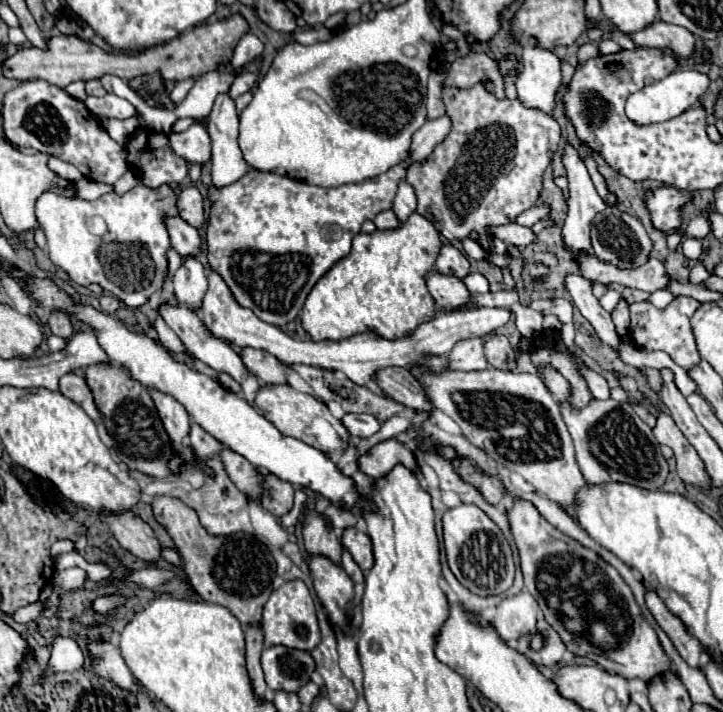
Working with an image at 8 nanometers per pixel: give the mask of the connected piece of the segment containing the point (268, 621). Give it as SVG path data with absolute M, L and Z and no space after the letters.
M291 580L291 582L285 582L279 590L271 592L267 604L263 606L261 628L265 634L265 646L267 648L277 646L277 644L285 644L287 648L311 652L319 644L321 634L319 634L319 626L317 626L315 606L313 606L313 598L311 598L305 582Z

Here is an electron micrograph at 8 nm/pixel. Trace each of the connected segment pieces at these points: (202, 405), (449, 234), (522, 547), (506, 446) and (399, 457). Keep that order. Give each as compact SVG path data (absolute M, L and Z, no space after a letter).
M13 270L13 276L23 282L23 288L45 308L59 308L65 312L73 312L81 322L91 326L97 332L97 340L101 348L107 352L111 362L117 362L125 368L131 370L131 376L139 380L147 388L157 388L161 392L171 394L175 400L179 400L189 416L203 426L211 436L215 436L221 444L229 446L237 454L245 456L251 464L257 468L265 468L271 474L279 476L281 480L287 480L291 484L303 484L305 488L311 488L319 492L323 498L327 498L333 504L343 506L341 498L345 492L353 488L353 480L345 476L337 466L317 448L297 440L297 438L287 438L283 436L269 420L265 420L249 402L237 398L231 390L223 388L217 380L211 380L195 370L191 370L187 364L175 362L169 352L155 344L149 336L133 332L129 326L125 326L121 320L101 314L91 306L73 306L71 298L61 292L51 280L35 280L29 278L21 270Z
M483 82L467 90L445 88L443 102L453 128L425 160L409 166L407 182L417 192L417 212L431 218L449 242L465 240L475 230L487 248L489 226L513 222L539 198L543 172L559 146L561 130L549 114L527 108L519 98L499 100Z
M513 498L513 506L507 510L507 518L509 518L511 534L513 534L517 550L519 550L519 564L521 564L525 588L529 594L533 594L533 598L537 600L539 608L545 614L545 620L563 638L569 652L597 662L607 672L613 670L615 674L619 674L623 678L643 678L645 682L649 682L657 674L669 670L671 660L667 658L665 650L661 648L655 630L643 618L629 586L625 584L625 580L617 574L617 570L613 566L609 566L593 550L587 550L585 546L581 546L577 540L563 536L527 500Z
M497 368L483 372L443 370L441 374L409 372L425 386L433 408L451 416L471 444L521 474L539 494L571 506L575 492L585 486L585 478L579 472L559 404L537 374L503 372Z
M393 438L375 444L367 454L363 454L357 460L359 470L371 478L379 478L379 476L387 474L397 462L403 462L407 468L417 470L415 456L401 442L397 442Z

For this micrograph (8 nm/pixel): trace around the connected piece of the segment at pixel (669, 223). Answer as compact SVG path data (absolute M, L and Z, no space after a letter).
M659 188L653 192L647 192L647 208L651 212L655 228L667 232L667 230L677 230L681 224L681 212L679 208L689 200L687 192L681 192L677 188Z

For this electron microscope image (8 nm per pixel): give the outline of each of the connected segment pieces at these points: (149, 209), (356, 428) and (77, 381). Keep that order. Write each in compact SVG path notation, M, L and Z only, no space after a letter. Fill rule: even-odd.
M135 186L123 196L111 192L91 202L45 192L35 202L35 216L47 236L51 262L63 268L75 284L101 284L107 294L113 294L129 308L139 308L165 280L165 252L171 244L163 218L177 216L175 202L177 196L169 186L157 190ZM101 250L103 256L99 258Z
M345 414L341 422L351 436L359 436L359 438L369 438L381 428L379 420L373 414Z
M65 374L59 380L59 390L61 390L63 396L67 396L75 404L79 404L93 420L101 420L101 414L99 414L99 410L93 404L95 402L93 394L91 394L91 390L85 384L85 378L81 374Z

